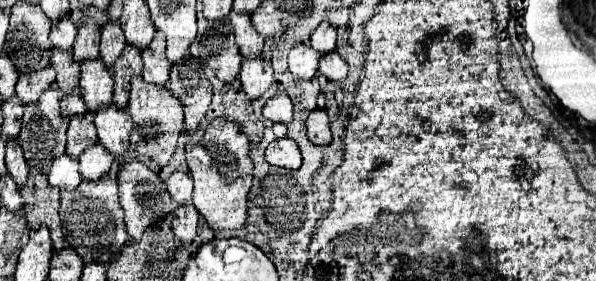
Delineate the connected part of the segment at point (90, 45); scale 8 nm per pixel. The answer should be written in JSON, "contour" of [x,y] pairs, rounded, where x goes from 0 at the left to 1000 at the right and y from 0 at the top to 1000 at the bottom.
{"contour":[[[158,78],[134,93],[121,178],[124,214],[131,228],[141,228],[144,214],[164,214],[164,157],[168,157],[168,100]]]}

